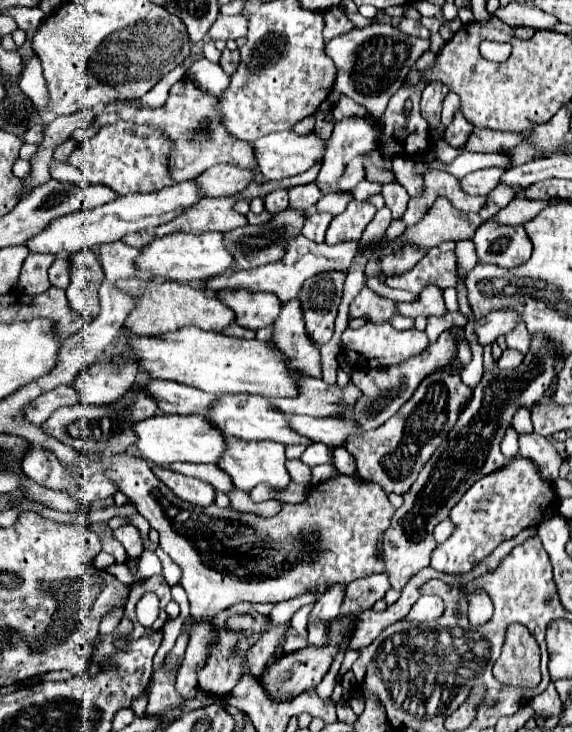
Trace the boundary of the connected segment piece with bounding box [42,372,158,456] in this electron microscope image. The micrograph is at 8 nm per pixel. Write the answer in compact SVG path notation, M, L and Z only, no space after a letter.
M140 372L136 384L124 396L120 396L114 404L102 404L102 406L78 404L78 406L62 408L62 410L56 410L50 416L50 422L46 422L42 426L46 426L46 430L50 430L50 434L54 434L54 438L58 438L60 442L66 442L68 446L74 446L76 450L84 450L84 452L88 450L88 452L104 454L104 456L122 454L130 446L134 446L138 440L134 434L134 424L158 414L158 404L154 400L154 396L150 396L144 390L146 382L150 382L150 380L146 380L146 374Z

